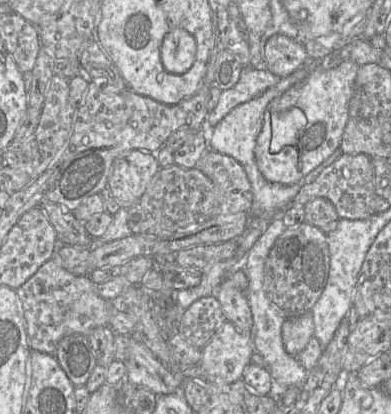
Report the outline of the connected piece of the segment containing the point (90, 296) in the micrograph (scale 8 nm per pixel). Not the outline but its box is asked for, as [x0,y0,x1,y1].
[16,258,125,354]

